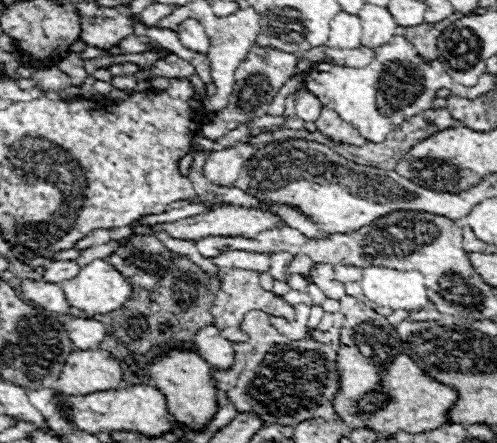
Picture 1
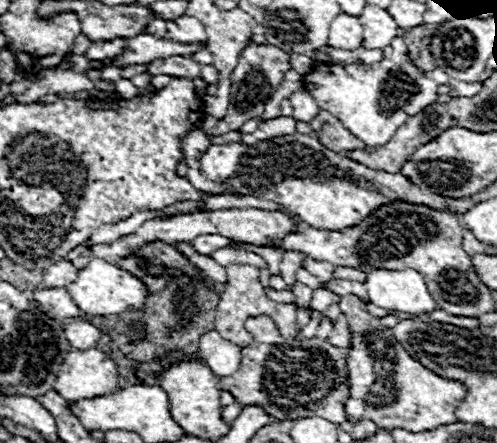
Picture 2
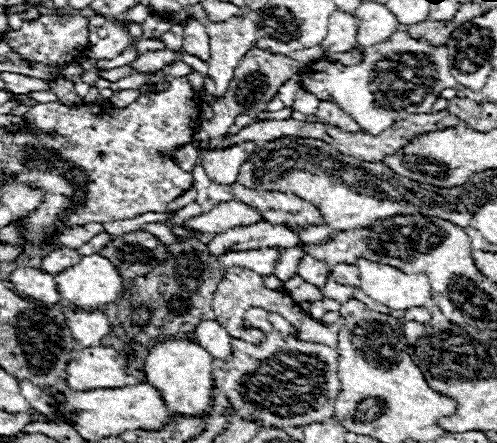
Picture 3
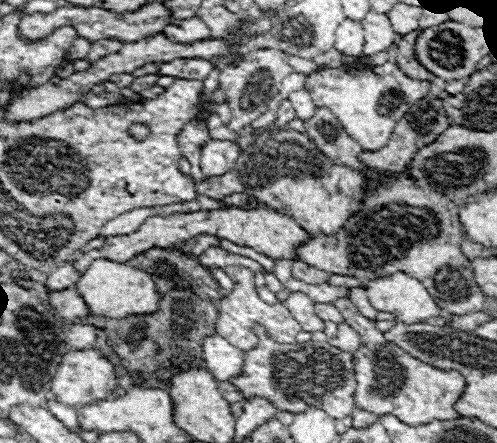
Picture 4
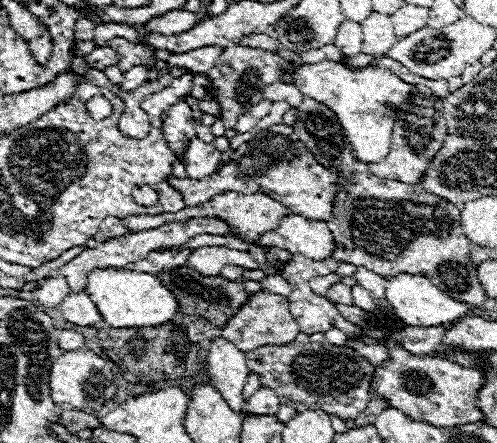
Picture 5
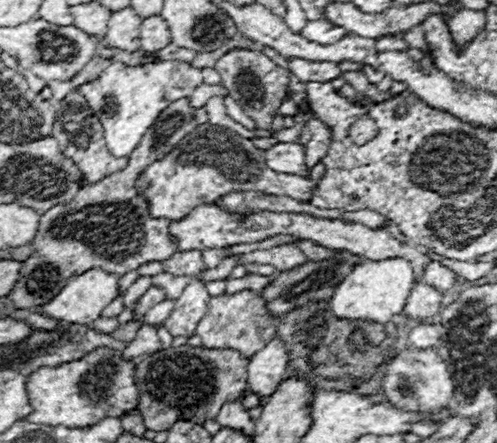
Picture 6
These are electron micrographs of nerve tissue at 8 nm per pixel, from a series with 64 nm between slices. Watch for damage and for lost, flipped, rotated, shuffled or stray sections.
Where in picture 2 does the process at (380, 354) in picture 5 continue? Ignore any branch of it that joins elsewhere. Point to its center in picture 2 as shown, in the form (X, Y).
(341, 338)

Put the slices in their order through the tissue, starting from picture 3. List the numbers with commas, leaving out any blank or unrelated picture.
3, 1, 2, 4, 6, 5

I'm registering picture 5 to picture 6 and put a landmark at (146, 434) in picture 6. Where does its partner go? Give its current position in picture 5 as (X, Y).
(354, 426)

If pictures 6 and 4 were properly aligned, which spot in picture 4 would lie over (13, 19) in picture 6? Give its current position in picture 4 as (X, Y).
(476, 21)

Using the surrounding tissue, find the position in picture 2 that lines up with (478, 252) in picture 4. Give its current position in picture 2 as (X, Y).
(481, 251)

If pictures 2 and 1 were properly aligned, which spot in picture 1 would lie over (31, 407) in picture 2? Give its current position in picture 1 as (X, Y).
(31, 407)

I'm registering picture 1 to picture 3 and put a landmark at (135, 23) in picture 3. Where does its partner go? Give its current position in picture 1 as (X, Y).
(132, 17)

